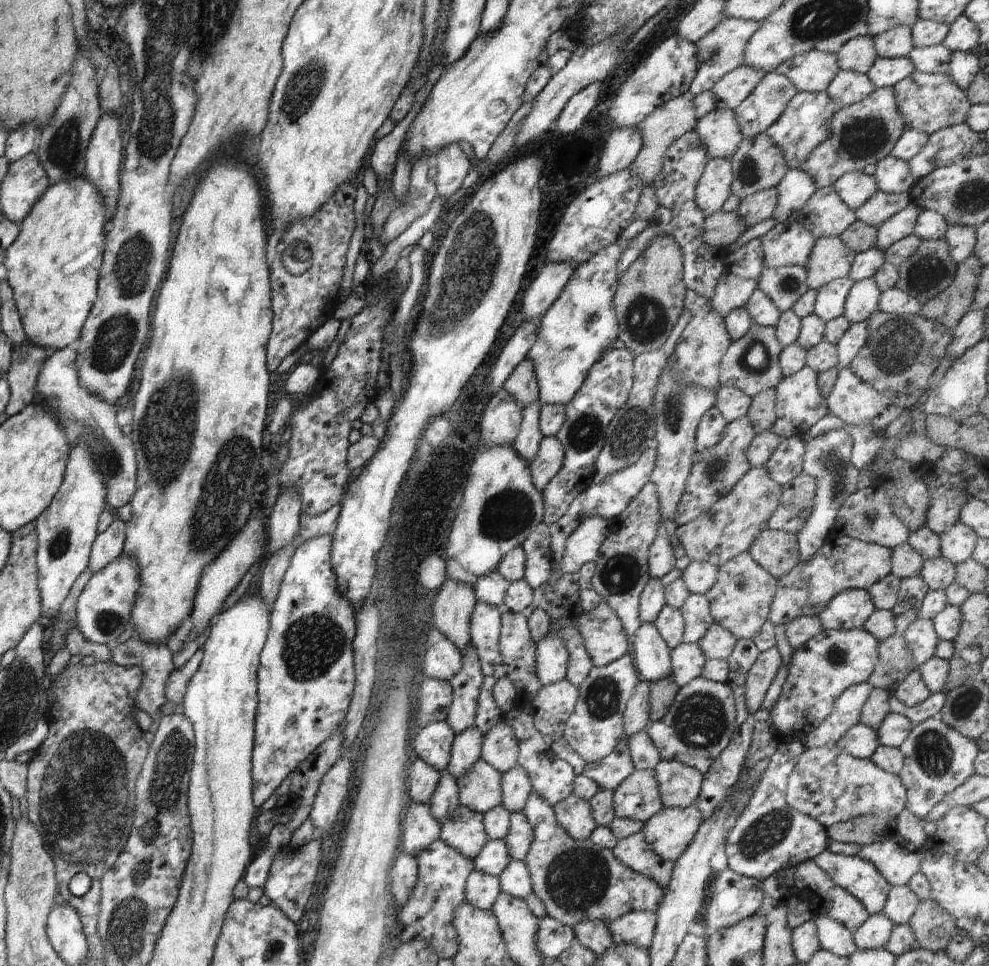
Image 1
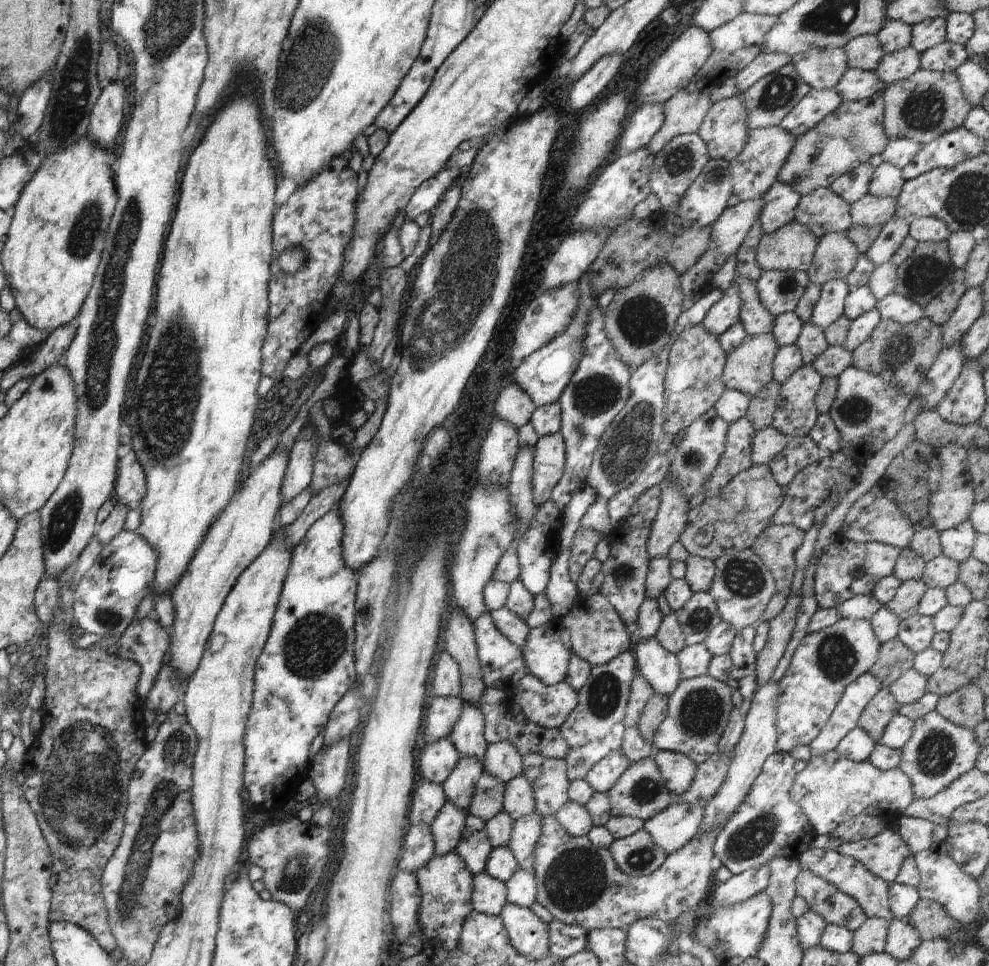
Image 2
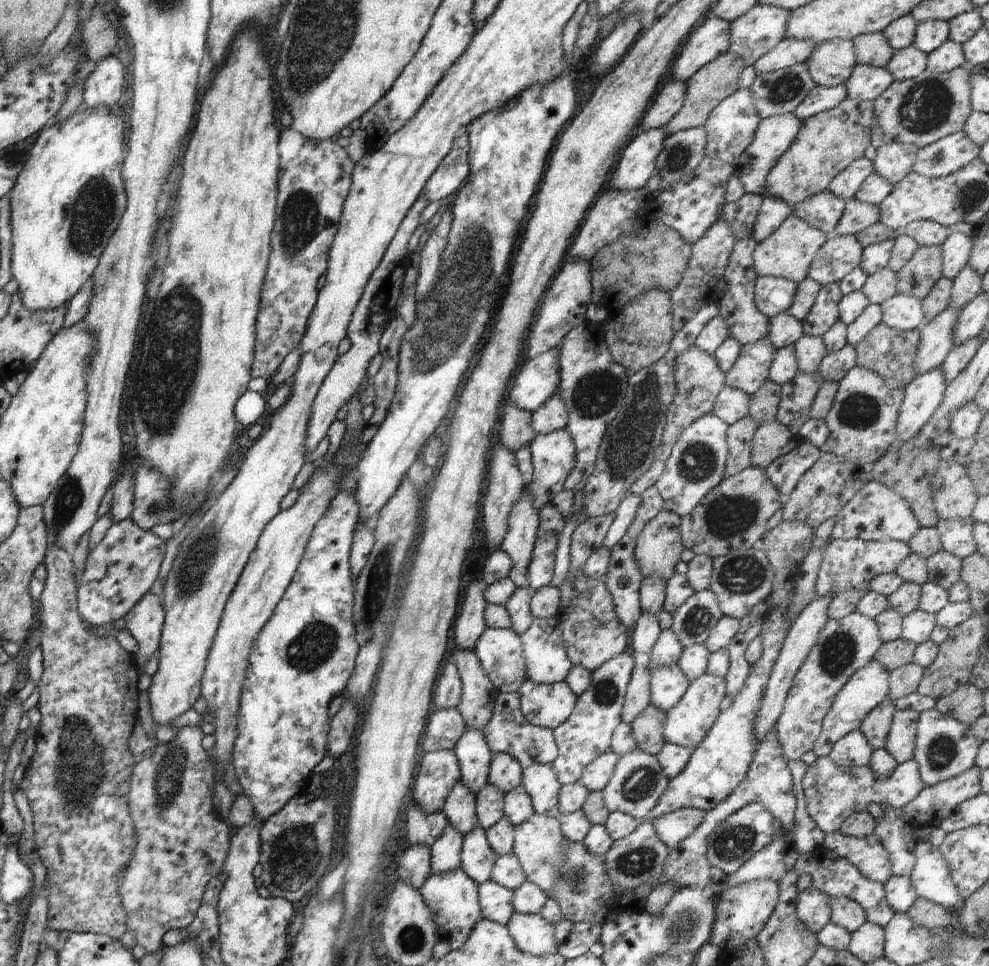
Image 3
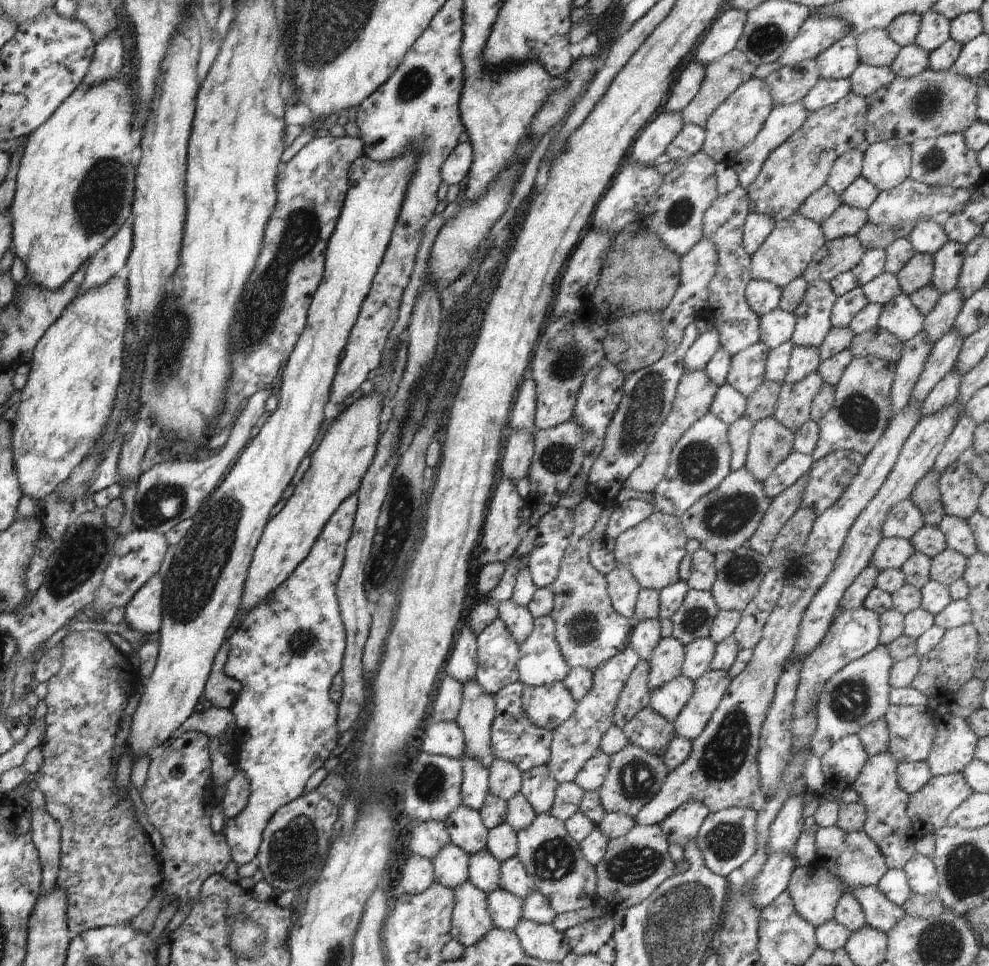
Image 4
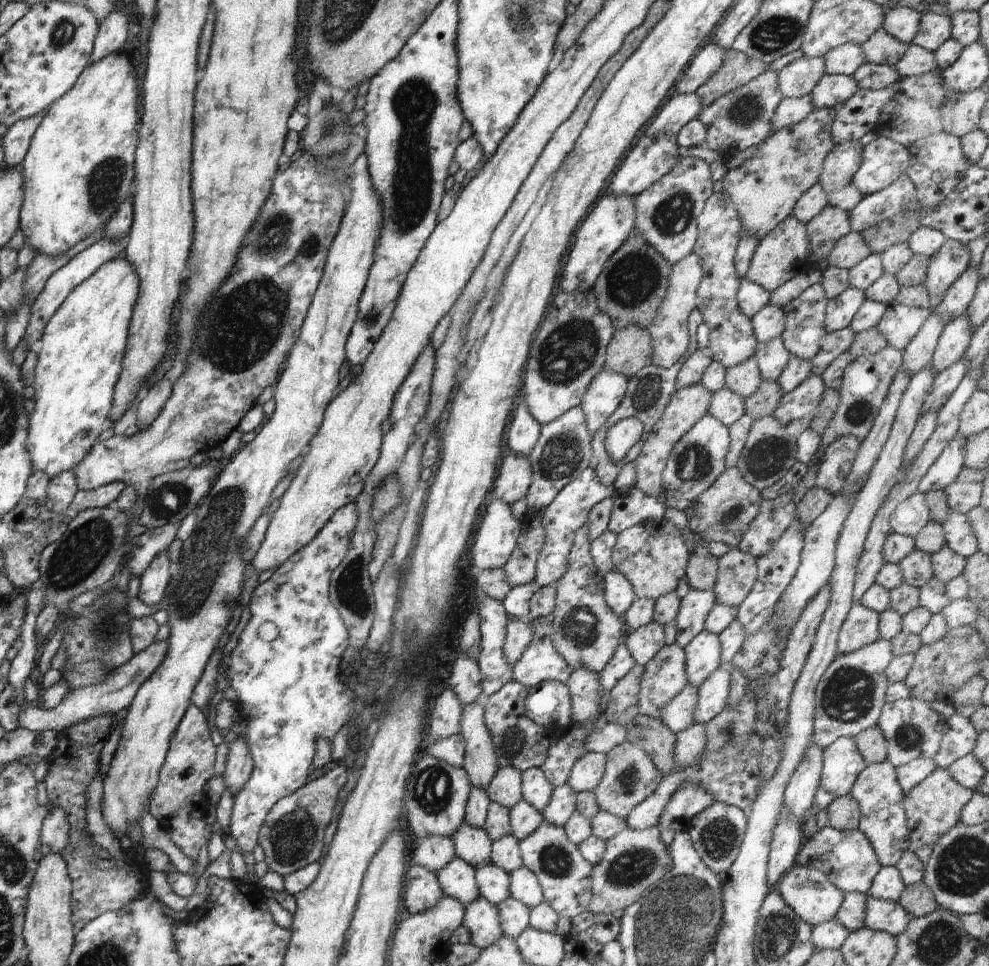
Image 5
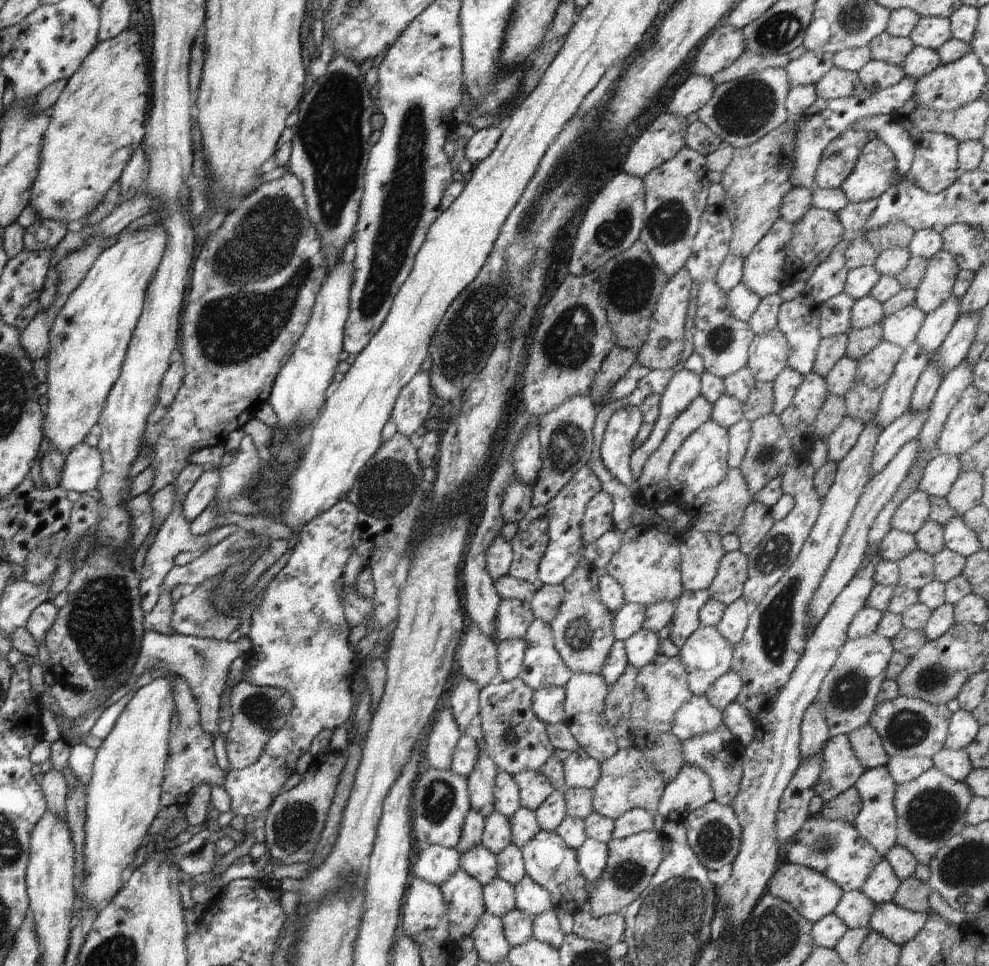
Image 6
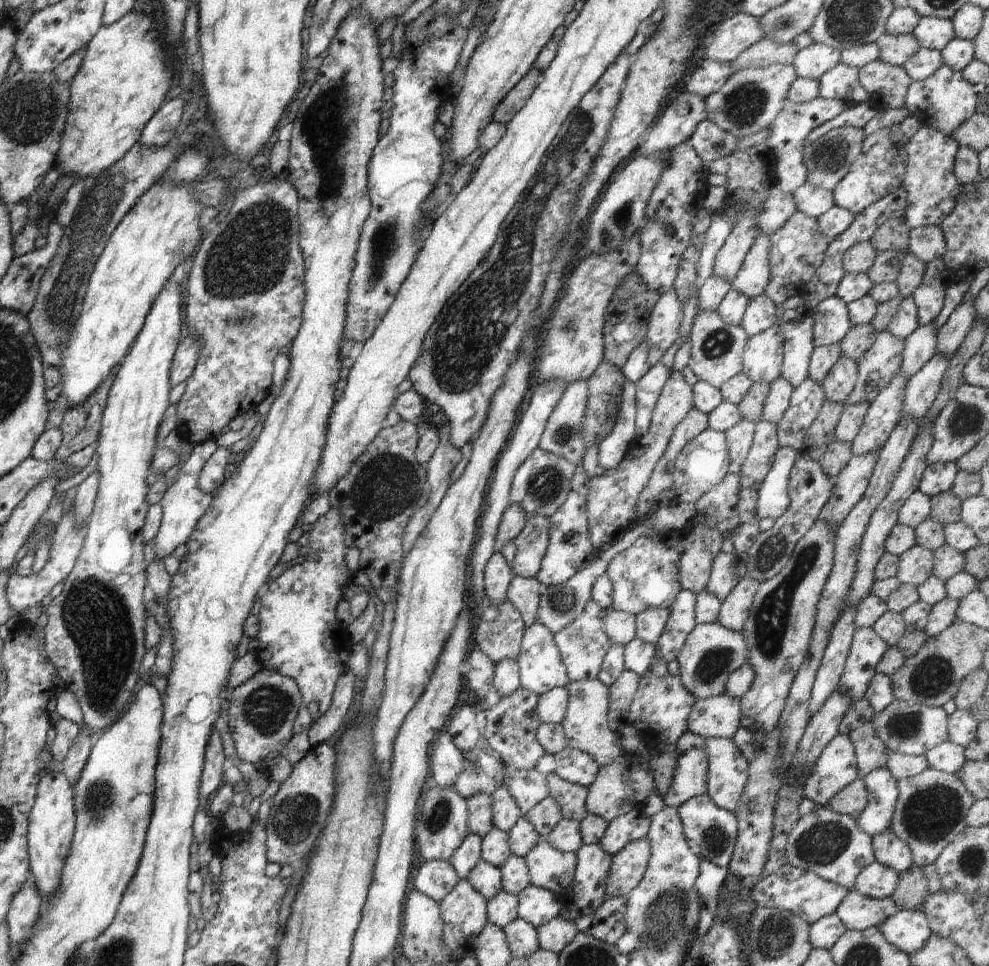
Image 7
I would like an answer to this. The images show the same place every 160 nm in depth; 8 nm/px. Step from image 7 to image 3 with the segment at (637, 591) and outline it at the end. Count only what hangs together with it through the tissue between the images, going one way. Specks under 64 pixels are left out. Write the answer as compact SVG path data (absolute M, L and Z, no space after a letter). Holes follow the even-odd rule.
M662 511L656 518L652 518L644 526L644 530L638 534L634 556L636 556L636 562L640 566L643 577L656 574L668 581L668 578L675 574L675 566L680 561L682 550L685 550L680 536L680 524L681 517L676 512Z

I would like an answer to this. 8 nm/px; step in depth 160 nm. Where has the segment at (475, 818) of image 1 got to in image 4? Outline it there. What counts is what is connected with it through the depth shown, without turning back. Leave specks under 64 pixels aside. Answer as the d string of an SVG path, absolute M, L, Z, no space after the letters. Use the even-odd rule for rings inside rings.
M487 848L468 856L468 880L484 893L500 888L501 863Z

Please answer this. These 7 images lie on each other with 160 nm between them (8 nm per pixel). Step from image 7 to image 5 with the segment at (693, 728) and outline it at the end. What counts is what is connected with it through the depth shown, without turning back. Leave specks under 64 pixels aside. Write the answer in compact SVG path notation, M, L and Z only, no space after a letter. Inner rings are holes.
M687 685L664 707L661 720L674 733L686 730L692 723L697 709L699 692L694 685Z

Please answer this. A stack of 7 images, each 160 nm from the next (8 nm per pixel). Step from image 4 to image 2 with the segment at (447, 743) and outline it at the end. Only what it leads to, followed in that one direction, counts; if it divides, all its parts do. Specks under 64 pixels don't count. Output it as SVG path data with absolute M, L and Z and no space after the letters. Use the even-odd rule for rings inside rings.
M431 693L424 714L424 742L436 742L440 738L449 739L454 728L454 722L462 714L462 700L460 697L442 697Z

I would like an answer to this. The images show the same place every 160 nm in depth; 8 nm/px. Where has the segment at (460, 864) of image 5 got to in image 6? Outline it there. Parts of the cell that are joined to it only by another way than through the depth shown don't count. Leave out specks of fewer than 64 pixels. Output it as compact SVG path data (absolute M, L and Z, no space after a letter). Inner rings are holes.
M458 868L439 888L447 905L451 945L458 946L460 938L472 935L472 930L484 914L483 887L474 876Z

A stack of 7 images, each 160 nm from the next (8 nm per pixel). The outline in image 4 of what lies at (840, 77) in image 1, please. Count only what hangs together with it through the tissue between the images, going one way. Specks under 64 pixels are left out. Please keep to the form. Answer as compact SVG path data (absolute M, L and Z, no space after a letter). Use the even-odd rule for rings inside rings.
M860 63L849 80L854 94L868 98L876 94L880 88L888 86L895 78L889 67L874 67Z

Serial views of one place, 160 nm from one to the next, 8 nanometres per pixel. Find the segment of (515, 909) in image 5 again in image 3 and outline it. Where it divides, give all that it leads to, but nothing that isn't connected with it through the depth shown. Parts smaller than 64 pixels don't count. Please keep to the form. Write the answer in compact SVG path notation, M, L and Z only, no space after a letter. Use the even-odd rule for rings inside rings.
M489 879L478 886L478 900L484 919L507 926L514 915L514 891Z

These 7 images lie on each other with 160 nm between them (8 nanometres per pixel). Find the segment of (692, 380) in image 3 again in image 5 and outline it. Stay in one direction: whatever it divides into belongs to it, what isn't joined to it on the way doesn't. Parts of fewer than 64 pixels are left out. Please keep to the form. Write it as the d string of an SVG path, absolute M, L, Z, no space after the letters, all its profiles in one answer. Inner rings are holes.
M700 382L684 387L672 394L670 402L666 405L663 417L654 423L648 438L643 444L640 454L635 458L633 465L637 470L634 486L644 494L658 499L663 488L663 470L667 458L671 455L674 445L704 416L709 414L713 394Z

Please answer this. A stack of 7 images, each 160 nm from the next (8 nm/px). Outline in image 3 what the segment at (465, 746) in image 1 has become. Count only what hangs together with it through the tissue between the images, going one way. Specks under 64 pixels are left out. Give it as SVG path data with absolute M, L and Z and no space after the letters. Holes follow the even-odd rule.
M458 780L444 800L443 814L450 824L454 824L456 830L460 830L460 834L472 832L472 828L479 824L476 816L476 796L468 786L464 786L462 780Z

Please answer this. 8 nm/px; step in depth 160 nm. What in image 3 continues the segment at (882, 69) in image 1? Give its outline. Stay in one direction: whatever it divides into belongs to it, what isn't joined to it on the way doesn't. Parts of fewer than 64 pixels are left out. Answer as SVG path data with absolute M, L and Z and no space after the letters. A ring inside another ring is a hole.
M911 45L895 51L885 68L894 76L894 80L900 81L918 77L927 70L927 64L927 55Z

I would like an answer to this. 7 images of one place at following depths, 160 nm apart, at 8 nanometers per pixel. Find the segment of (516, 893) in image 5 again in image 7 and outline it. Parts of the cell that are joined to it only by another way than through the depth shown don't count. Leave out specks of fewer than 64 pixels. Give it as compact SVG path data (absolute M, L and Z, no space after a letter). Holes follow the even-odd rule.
M532 884L528 888L522 889L517 897L518 916L529 922L534 928L558 917L563 904L566 902L564 896Z

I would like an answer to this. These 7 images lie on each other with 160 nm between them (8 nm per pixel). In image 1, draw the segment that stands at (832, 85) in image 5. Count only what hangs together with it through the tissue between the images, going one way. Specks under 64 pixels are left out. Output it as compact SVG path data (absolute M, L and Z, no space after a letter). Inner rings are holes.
M800 91L788 103L784 114L765 133L781 148L789 168L799 168L814 148L826 140L836 111L834 101L825 92Z

